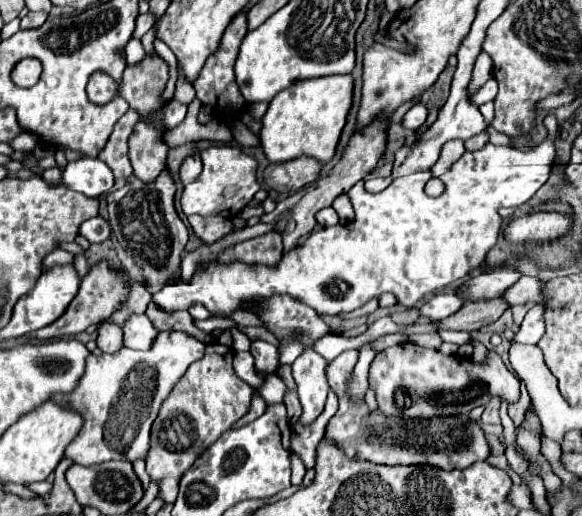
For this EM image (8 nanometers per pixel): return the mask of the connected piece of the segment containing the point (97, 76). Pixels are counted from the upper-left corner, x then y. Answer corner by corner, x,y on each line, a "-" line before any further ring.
95,72
87,84
89,100
95,104
107,104
117,92
115,92
115,80
111,80
103,72

